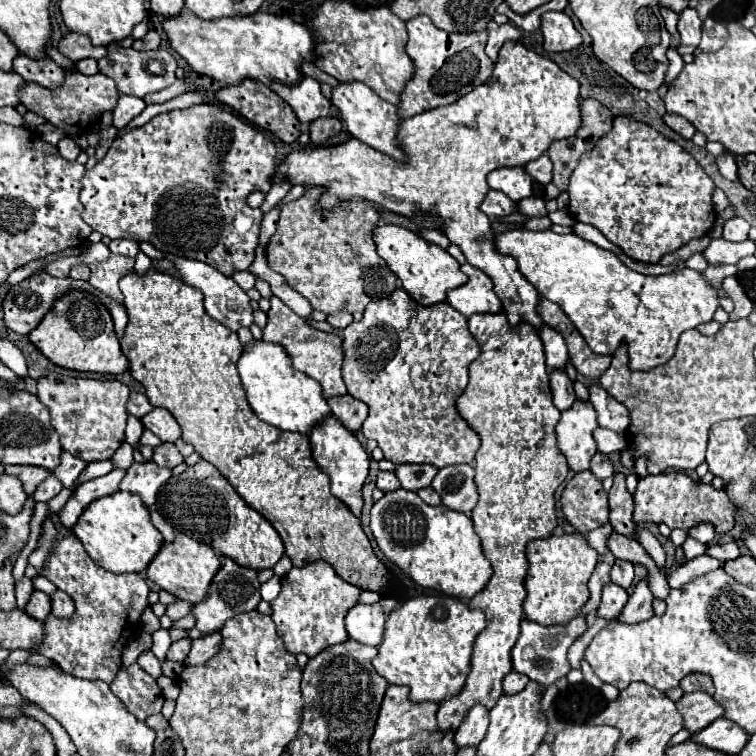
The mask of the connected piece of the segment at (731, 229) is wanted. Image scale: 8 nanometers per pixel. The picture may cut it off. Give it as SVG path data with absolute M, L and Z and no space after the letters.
M734 217L734 219L726 221L726 225L724 225L724 233L722 233L722 239L732 241L732 243L746 241L746 239L748 239L748 231L750 231L750 225L748 225L744 219Z

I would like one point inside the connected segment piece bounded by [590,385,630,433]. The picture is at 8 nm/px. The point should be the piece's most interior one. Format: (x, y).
(611, 414)

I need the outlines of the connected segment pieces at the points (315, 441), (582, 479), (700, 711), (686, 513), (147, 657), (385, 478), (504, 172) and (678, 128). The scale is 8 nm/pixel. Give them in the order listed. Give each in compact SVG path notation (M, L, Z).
M328 417L322 425L318 425L312 435L310 435L310 445L312 445L312 455L318 467L330 477L332 483L332 493L348 505L348 509L360 517L362 511L362 485L368 475L368 465L370 457L366 449L360 445L356 435L348 431L336 417Z
M592 471L576 473L562 493L562 511L582 535L608 523L608 495L602 481Z
M704 691L684 693L684 697L676 703L676 707L678 713L684 717L684 727L690 733L698 733L706 729L712 721L724 717L724 707Z
M670 471L662 475L648 475L640 479L638 489L634 493L634 523L642 525L646 521L652 521L656 525L666 523L670 529L682 529L688 531L698 523L710 523L714 525L716 533L728 533L736 519L736 507L732 501L728 501L728 495L724 489L714 489L710 483L702 481L692 481L688 475L680 471Z
M146 651L146 653L142 653L142 655L138 657L138 663L140 663L140 667L142 667L146 673L150 673L154 679L158 679L158 677L162 675L160 661L154 657L154 653L152 653L152 651Z
M380 471L380 473L378 473L378 479L376 479L376 487L378 487L380 491L384 491L384 493L396 491L396 489L400 489L400 481L398 481L398 477L396 477L394 473Z
M502 167L488 175L488 185L496 191L504 191L512 201L520 201L532 195L532 177L524 167Z
M664 113L664 123L670 125L672 131L676 131L678 135L682 135L684 139L692 139L692 135L696 133L696 129L680 115L672 115L672 113Z

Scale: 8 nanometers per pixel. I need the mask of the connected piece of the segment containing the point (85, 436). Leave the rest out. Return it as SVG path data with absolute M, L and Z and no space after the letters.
M48 373L38 381L38 399L50 411L50 423L60 435L62 449L86 463L112 459L124 441L128 387L116 379L84 379Z

